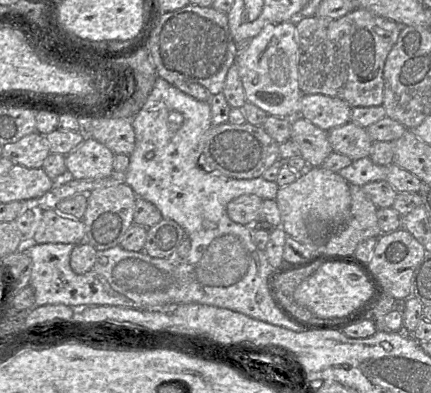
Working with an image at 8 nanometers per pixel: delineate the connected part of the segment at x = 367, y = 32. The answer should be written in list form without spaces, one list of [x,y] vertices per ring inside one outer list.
[[[363,8],[337,19],[313,16],[293,21],[298,44],[299,88],[303,95],[337,97],[351,108],[383,104],[385,61],[400,33],[396,22]]]

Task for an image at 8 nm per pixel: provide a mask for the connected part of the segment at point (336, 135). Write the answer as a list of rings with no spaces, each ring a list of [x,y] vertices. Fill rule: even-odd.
[[[351,121],[330,130],[328,140],[334,152],[353,161],[369,157],[374,144],[366,129]]]

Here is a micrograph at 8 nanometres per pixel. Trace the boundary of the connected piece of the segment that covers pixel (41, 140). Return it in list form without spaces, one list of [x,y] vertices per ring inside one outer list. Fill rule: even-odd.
[[[38,132],[3,146],[2,157],[27,168],[41,168],[50,154],[46,137]]]

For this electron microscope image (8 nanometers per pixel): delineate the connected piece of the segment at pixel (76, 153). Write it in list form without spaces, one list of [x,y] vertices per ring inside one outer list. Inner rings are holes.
[[[92,137],[65,156],[67,177],[74,179],[110,178],[114,173],[114,153]]]

